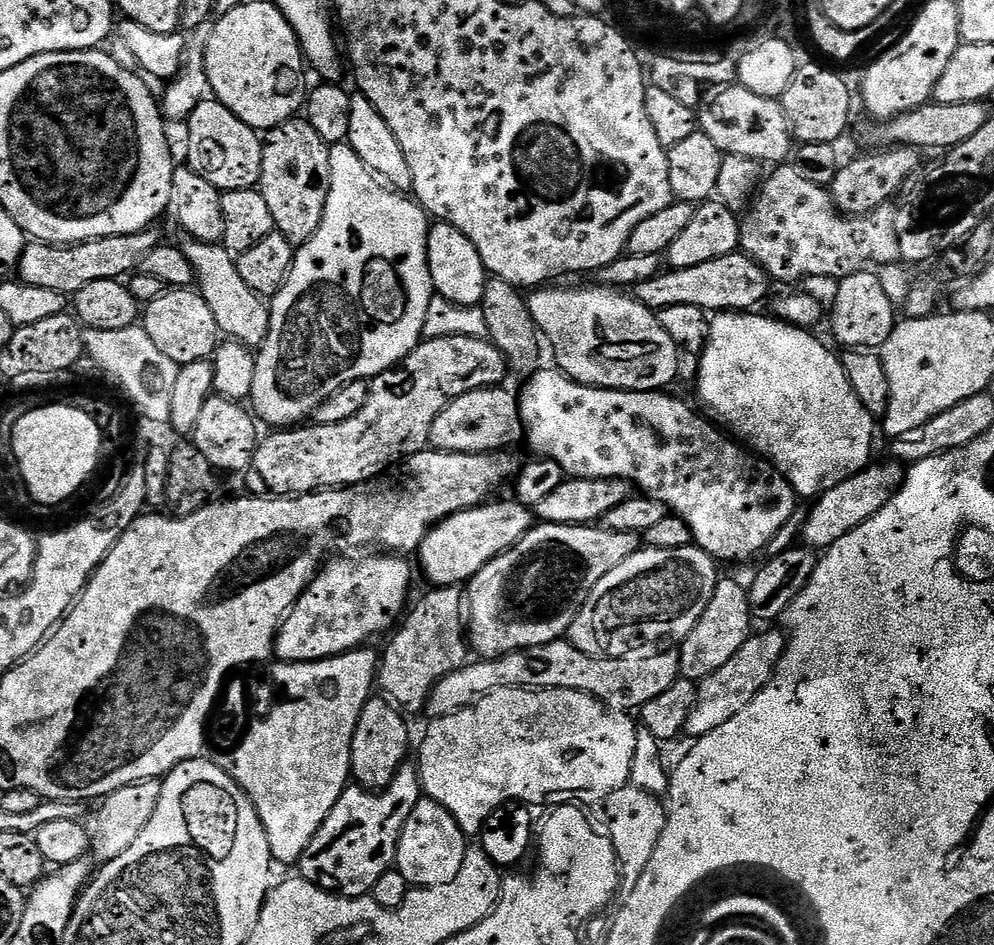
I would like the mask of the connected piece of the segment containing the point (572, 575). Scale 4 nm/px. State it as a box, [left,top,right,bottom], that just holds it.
[466,523,641,658]

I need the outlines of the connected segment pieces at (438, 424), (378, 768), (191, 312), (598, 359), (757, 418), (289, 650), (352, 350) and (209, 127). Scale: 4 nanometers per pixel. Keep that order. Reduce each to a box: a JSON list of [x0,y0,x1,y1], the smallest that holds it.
[[430,386,520,454],[350,694,409,790],[142,290,218,365],[526,286,681,392],[696,310,874,498],[275,554,412,664],[250,143,434,430],[186,98,264,193]]

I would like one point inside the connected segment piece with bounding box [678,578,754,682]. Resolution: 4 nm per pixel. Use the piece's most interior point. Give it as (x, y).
(725, 626)

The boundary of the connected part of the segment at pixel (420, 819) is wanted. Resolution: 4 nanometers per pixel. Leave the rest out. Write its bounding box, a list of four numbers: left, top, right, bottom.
[395,798,466,888]

